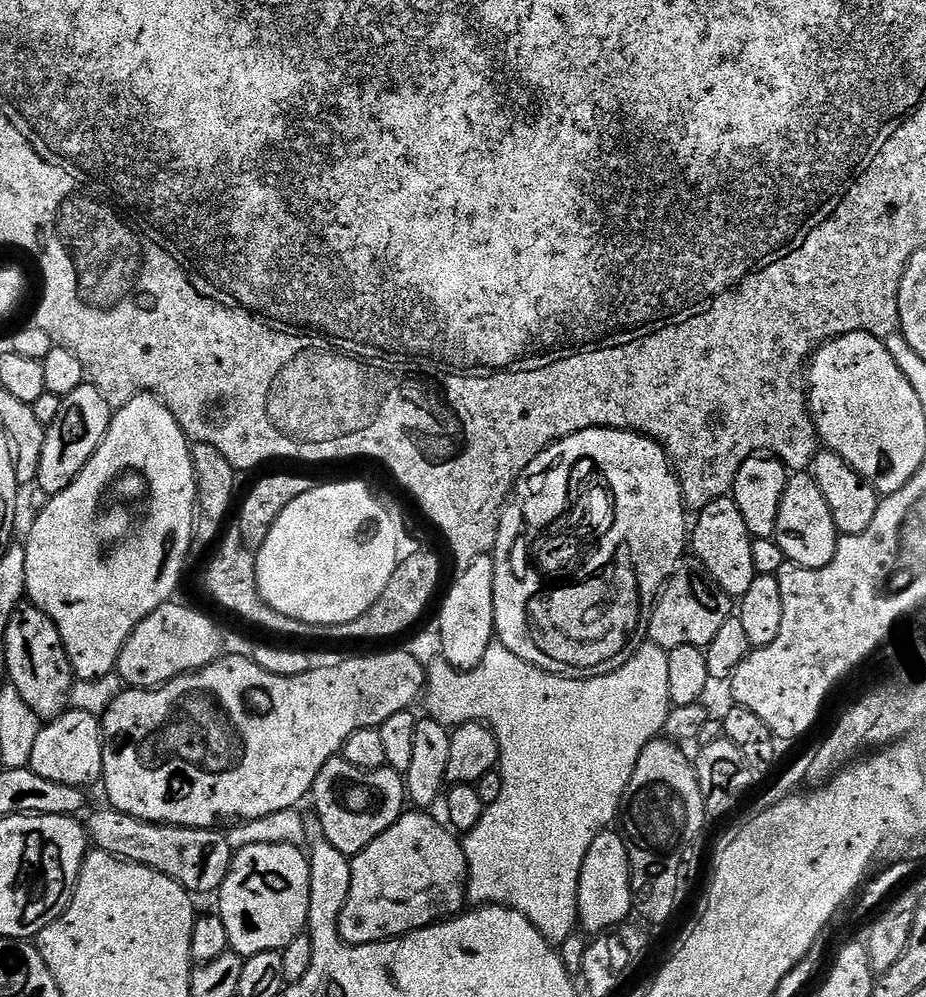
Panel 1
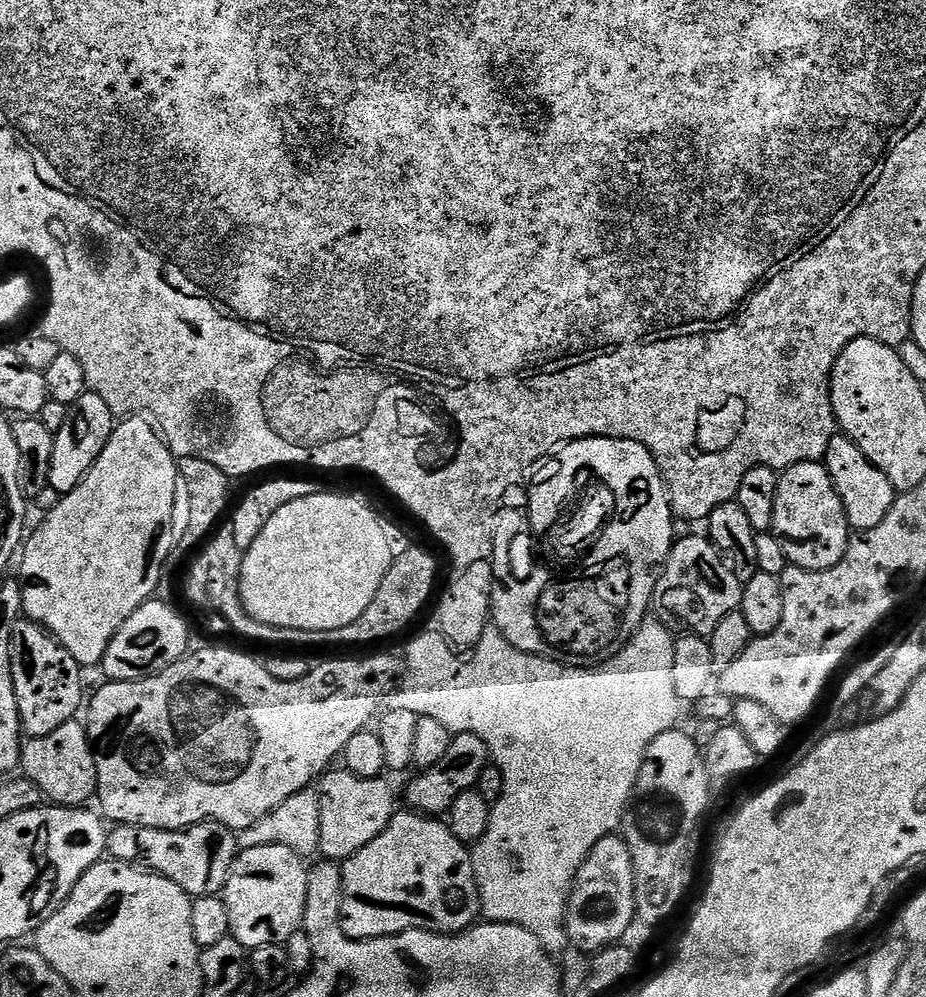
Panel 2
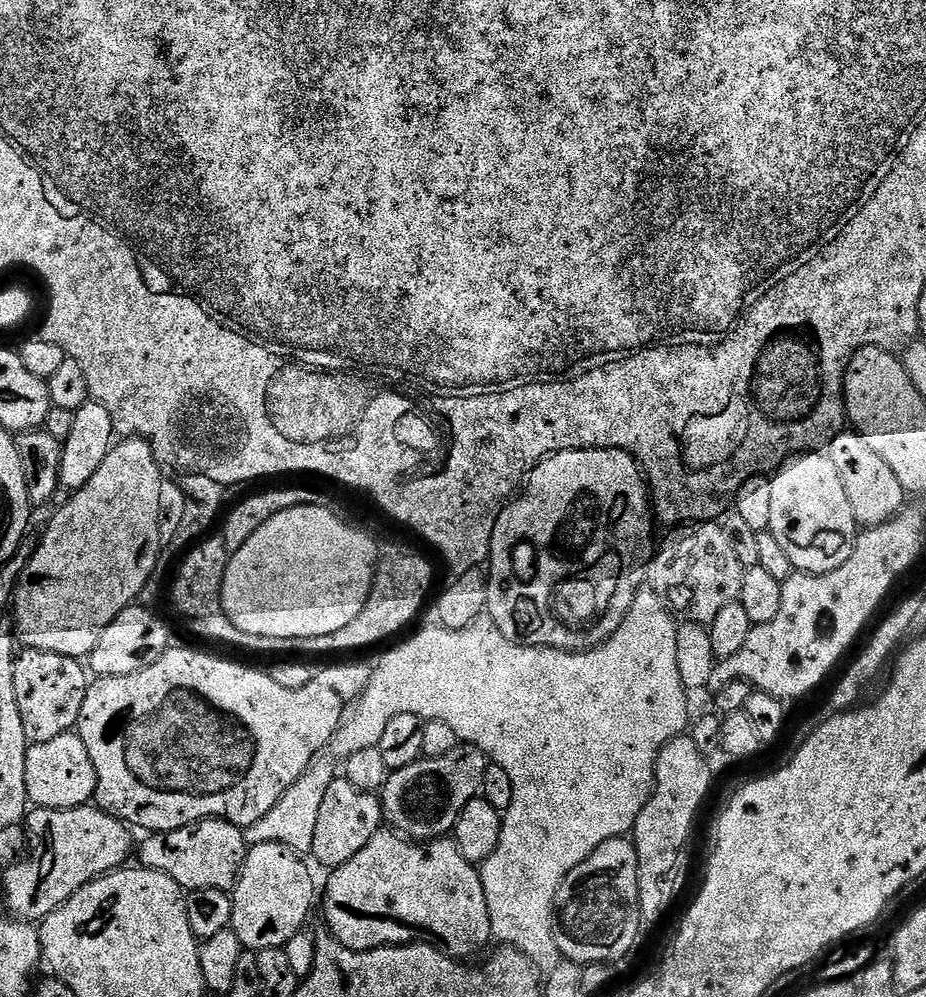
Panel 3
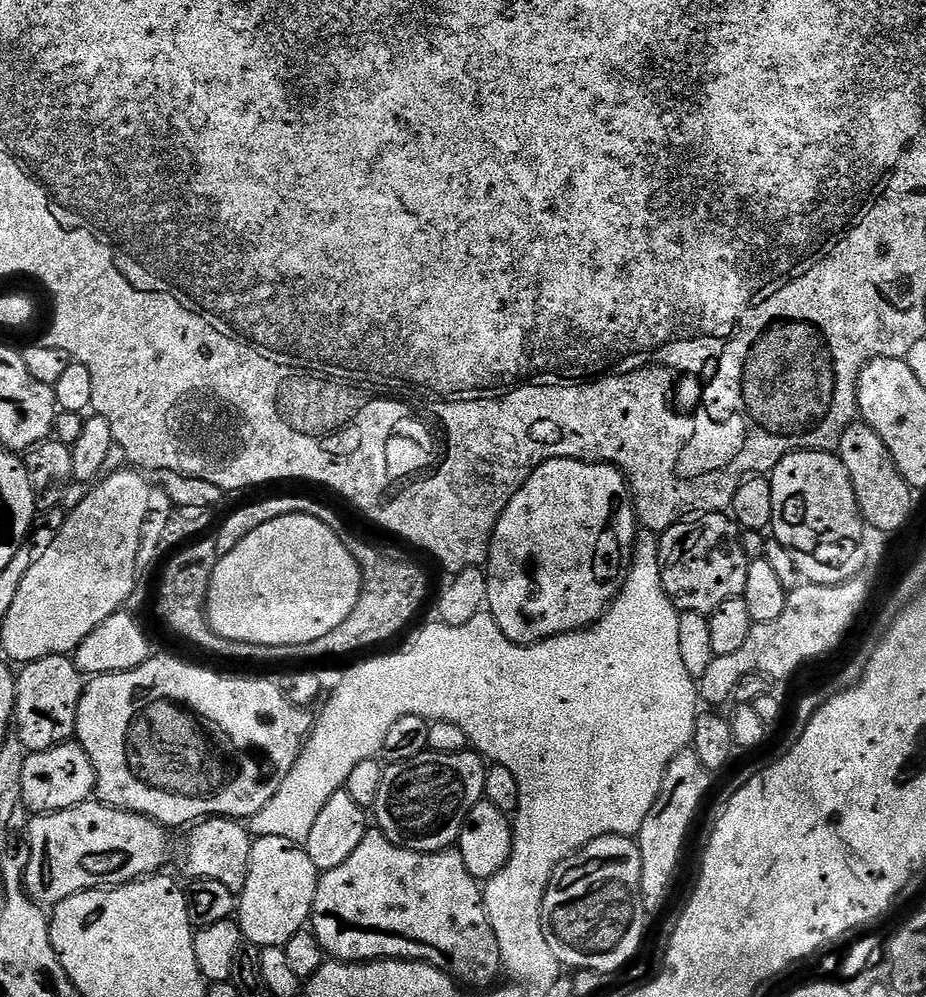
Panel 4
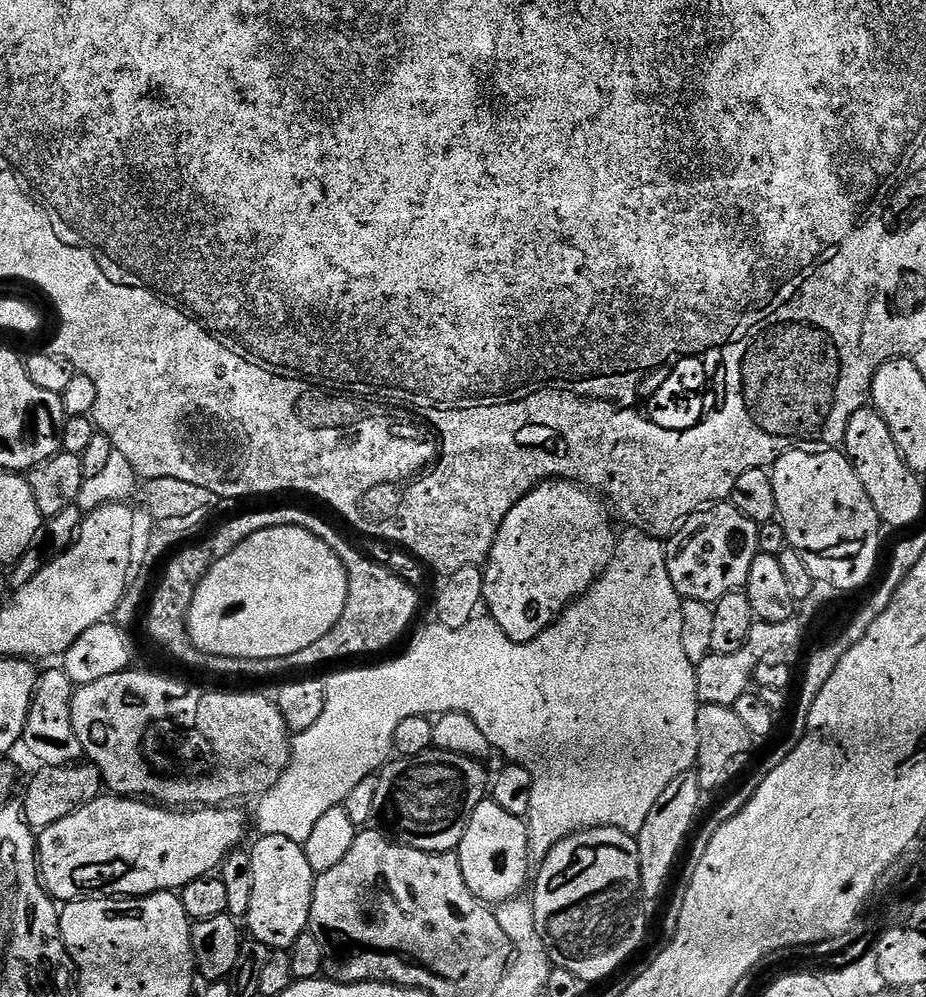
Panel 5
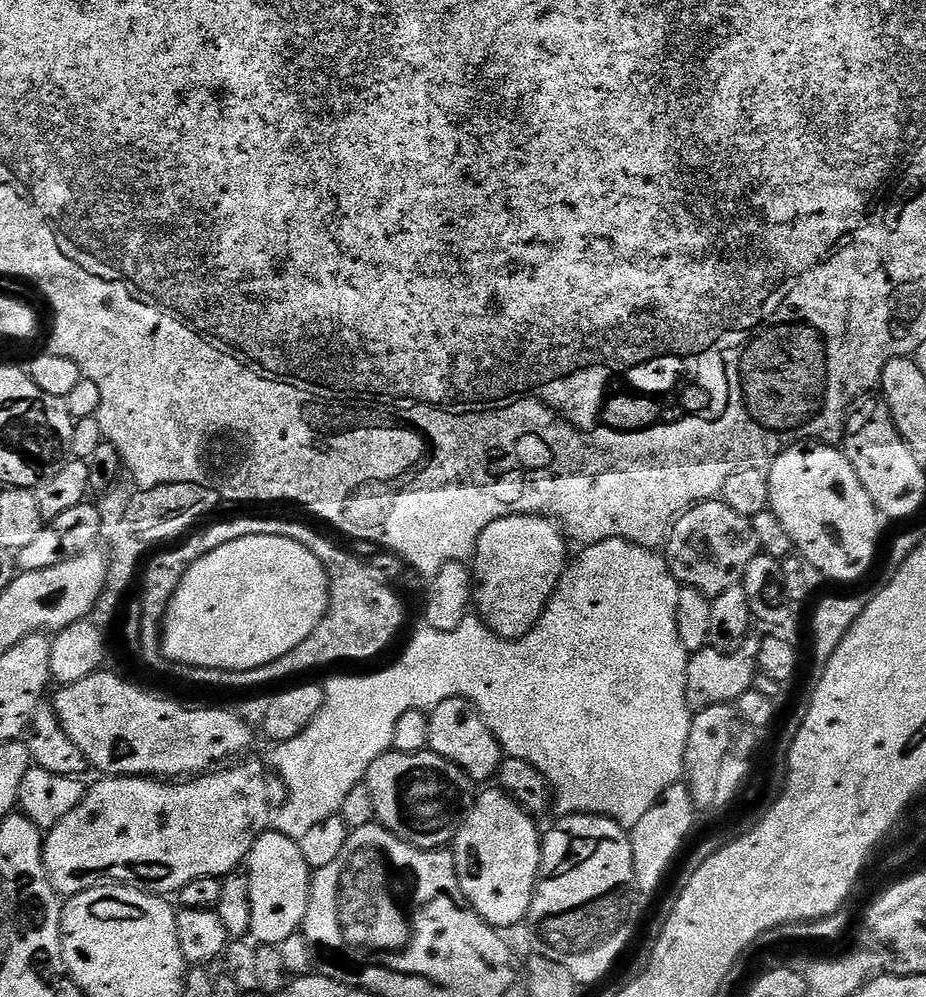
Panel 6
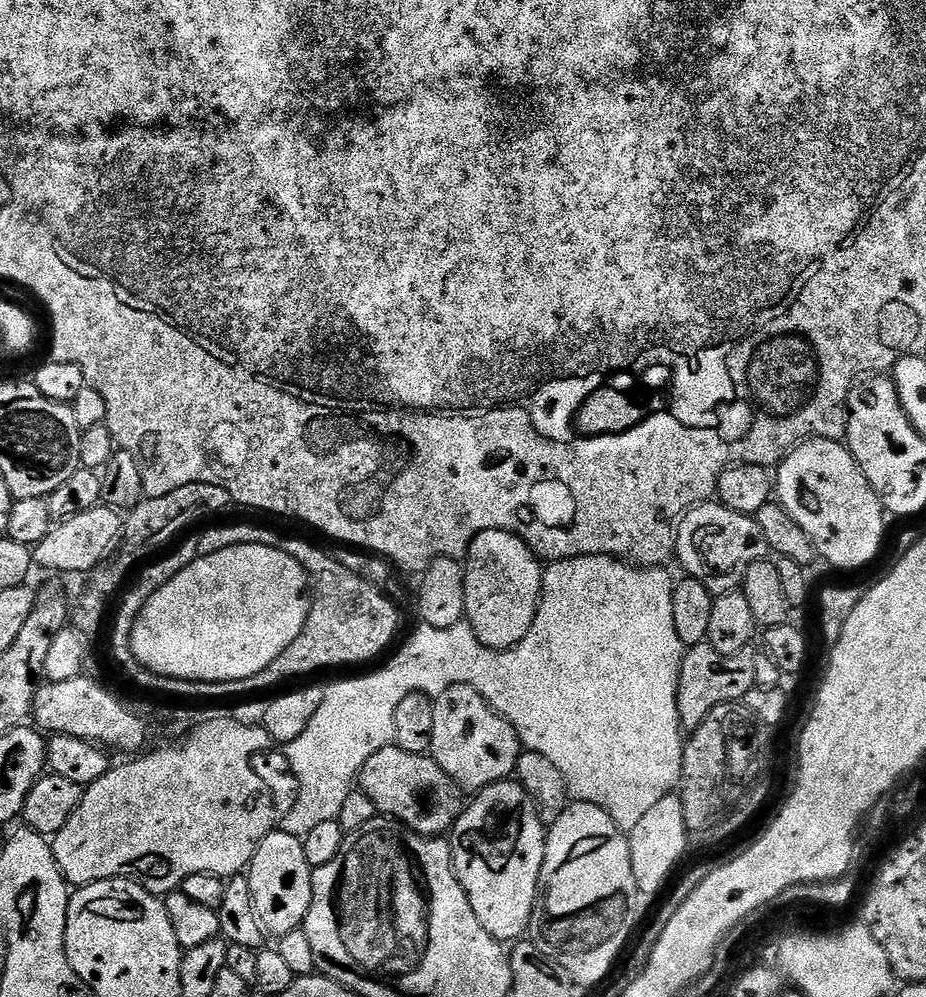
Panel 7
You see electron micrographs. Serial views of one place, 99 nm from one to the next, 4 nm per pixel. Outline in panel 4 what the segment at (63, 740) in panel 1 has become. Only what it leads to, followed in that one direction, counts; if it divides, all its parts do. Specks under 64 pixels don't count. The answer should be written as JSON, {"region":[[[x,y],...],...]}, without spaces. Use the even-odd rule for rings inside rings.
{"region":[[[79,742],[59,744],[50,750],[30,752],[22,766],[22,798],[32,814],[47,814],[70,810],[89,803],[96,790],[96,771]]]}

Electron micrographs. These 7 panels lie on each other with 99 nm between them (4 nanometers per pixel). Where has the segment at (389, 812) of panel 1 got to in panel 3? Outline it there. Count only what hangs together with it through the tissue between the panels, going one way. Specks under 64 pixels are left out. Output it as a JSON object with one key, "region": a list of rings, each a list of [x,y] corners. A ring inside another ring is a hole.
{"region":[[[333,778],[326,786],[326,795],[322,798],[322,807],[318,809],[318,822],[314,826],[314,846],[310,856],[321,864],[325,870],[331,870],[350,862],[374,834],[381,831],[385,823],[384,808],[380,797],[374,792],[358,790],[350,781]]]}

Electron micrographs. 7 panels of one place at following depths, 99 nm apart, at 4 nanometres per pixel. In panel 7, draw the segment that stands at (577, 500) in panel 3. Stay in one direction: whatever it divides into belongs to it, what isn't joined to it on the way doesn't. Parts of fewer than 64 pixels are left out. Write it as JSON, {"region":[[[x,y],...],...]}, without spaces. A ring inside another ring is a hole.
{"region":[[[486,530],[470,542],[462,563],[464,566],[464,620],[472,628],[478,642],[482,646],[497,650],[512,648],[518,642],[522,642],[522,638],[526,638],[534,622],[540,592],[544,588],[545,565],[540,557],[532,553],[530,546],[526,546],[522,538],[502,530]]]}

